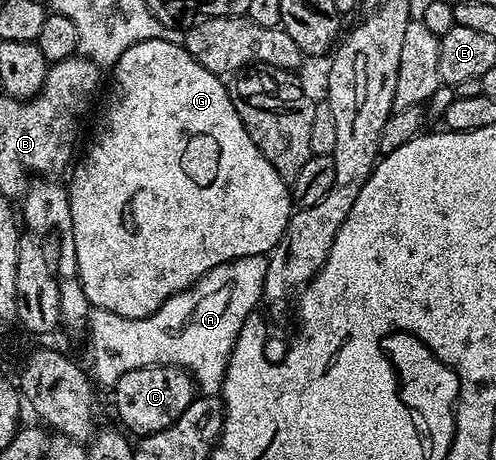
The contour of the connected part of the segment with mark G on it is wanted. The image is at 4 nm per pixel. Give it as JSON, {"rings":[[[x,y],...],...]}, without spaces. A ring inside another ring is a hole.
{"rings":[[[140,40],[114,65],[116,72],[116,89],[112,92],[112,101],[104,112],[104,121],[88,148],[84,157],[71,169],[72,184],[67,185],[72,211],[72,233],[74,234],[74,250],[78,258],[78,270],[82,290],[86,294],[92,308],[110,310],[122,318],[146,318],[160,309],[174,294],[197,284],[214,266],[228,264],[238,258],[262,256],[271,253],[292,217],[294,203],[289,185],[270,166],[270,162],[254,146],[246,126],[242,126],[242,118],[238,118],[238,110],[234,110],[232,94],[227,83],[204,64],[199,64],[190,55],[183,44],[166,42],[165,40]]]}

